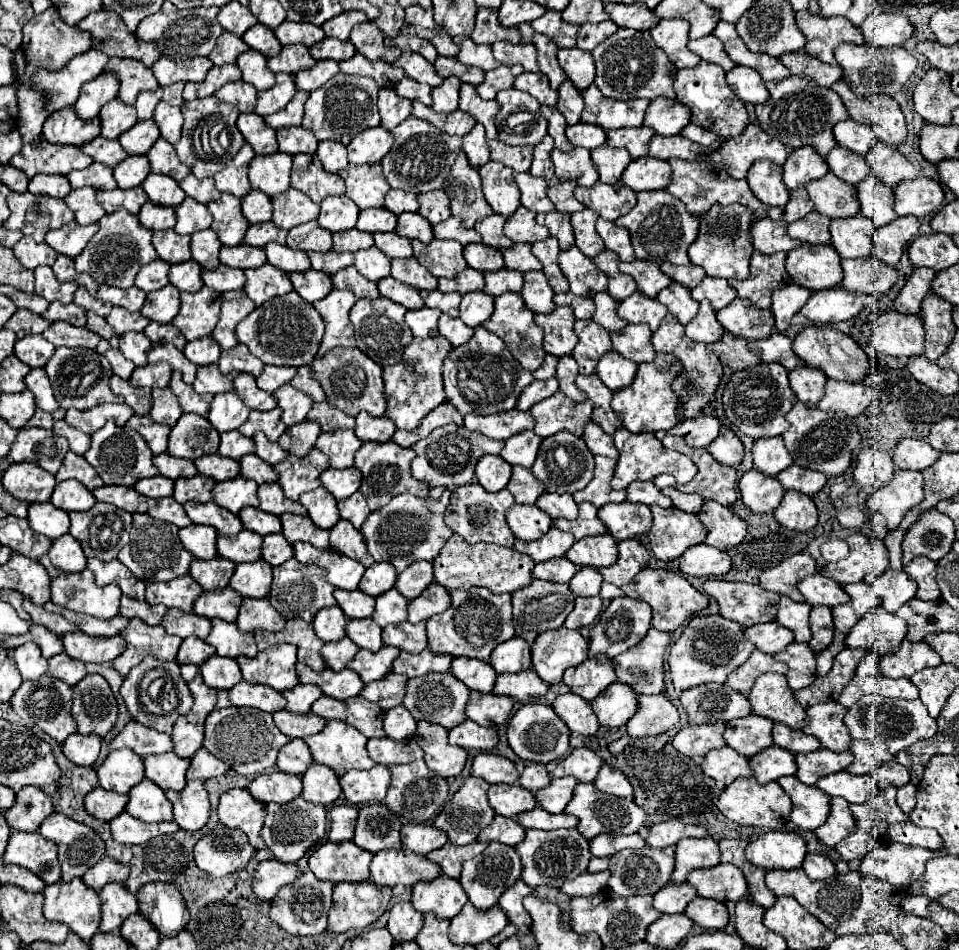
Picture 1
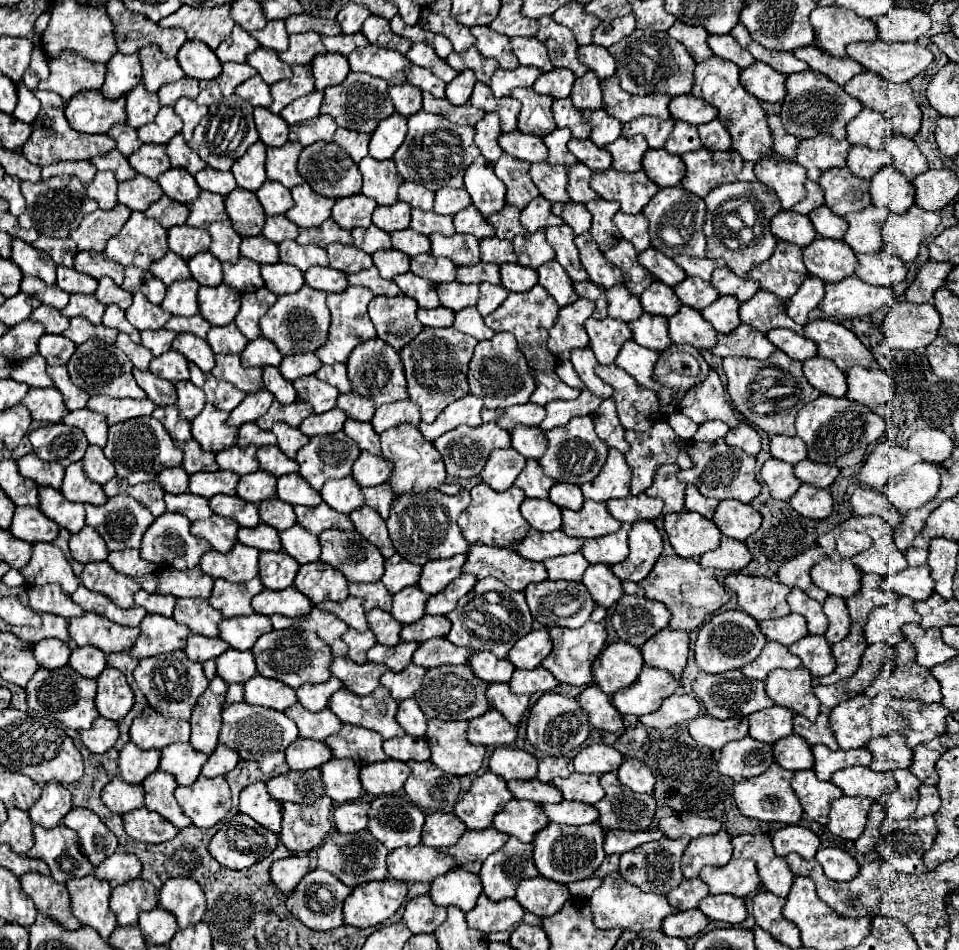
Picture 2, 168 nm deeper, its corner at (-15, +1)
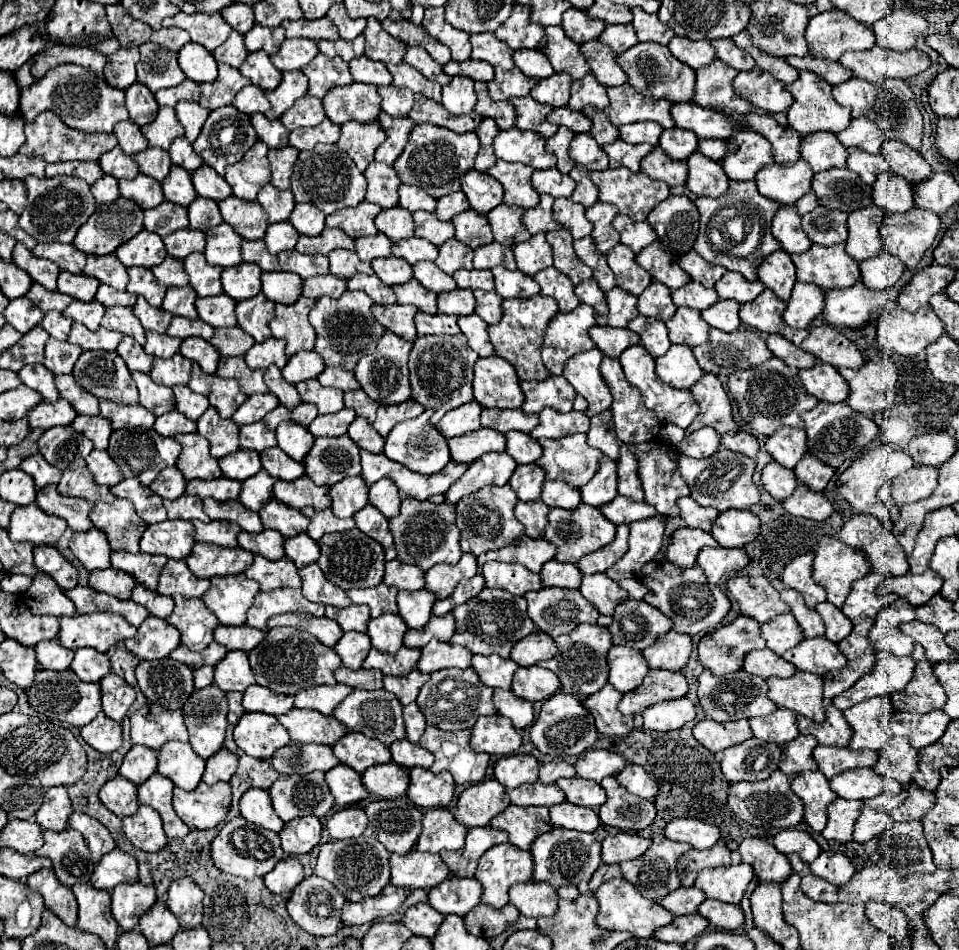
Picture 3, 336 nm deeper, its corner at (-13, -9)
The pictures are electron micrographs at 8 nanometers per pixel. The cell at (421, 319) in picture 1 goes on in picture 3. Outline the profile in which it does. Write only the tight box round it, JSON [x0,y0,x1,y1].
[416,314,460,334]

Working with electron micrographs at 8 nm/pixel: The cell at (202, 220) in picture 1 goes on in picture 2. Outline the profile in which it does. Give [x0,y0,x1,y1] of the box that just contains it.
[186,192,228,228]

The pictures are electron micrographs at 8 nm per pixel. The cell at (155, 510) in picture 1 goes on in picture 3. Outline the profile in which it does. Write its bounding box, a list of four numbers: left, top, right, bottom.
[164,496,210,522]

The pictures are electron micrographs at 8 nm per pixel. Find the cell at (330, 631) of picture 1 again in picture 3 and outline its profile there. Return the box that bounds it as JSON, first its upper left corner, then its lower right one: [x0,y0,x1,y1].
[326,606,370,632]

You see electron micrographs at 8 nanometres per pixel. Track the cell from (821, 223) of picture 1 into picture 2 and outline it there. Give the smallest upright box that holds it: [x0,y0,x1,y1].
[808,206,846,240]

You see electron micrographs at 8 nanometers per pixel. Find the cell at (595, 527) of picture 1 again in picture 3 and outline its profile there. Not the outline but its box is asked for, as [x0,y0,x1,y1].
[542,502,616,564]

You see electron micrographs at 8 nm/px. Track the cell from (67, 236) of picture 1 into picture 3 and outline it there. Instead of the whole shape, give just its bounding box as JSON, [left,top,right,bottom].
[74,198,144,254]

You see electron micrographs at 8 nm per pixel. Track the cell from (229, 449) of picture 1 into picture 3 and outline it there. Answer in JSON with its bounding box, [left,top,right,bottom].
[240,422,276,452]

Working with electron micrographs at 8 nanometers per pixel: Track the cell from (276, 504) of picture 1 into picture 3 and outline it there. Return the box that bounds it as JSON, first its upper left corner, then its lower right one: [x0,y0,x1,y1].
[274,476,330,510]

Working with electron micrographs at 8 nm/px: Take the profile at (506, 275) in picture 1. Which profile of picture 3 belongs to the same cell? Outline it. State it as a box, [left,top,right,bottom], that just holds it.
[494,266,540,298]

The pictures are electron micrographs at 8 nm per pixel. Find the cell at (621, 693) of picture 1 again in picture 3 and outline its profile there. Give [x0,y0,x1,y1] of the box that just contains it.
[618,670,688,714]

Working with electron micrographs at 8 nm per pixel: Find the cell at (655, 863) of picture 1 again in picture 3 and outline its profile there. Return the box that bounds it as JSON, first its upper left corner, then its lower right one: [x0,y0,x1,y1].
[620,838,692,902]

